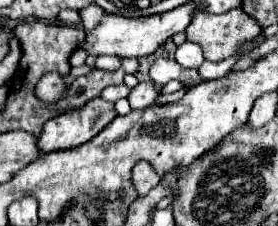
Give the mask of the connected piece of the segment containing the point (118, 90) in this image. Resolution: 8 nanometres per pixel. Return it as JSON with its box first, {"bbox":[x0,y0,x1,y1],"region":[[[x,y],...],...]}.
{"bbox":[100,85,128,103],"region":[[[110,85],[110,87],[104,87],[104,91],[100,93],[100,97],[104,99],[104,101],[110,101],[110,103],[114,103],[114,101],[118,101],[118,99],[122,99],[122,97],[126,97],[128,95],[128,87],[126,85]]]}

